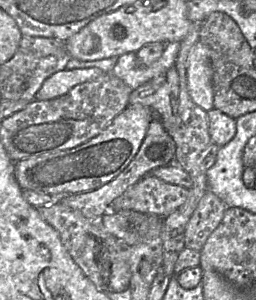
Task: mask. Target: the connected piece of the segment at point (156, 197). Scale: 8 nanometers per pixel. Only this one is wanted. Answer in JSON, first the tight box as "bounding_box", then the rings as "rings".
{"bounding_box":[108,174,188,217],"rings":[[[147,174],[116,198],[109,206],[108,212],[133,210],[166,217],[182,206],[188,195],[188,188],[166,183]]]}

